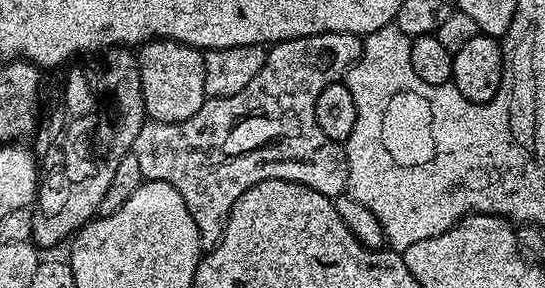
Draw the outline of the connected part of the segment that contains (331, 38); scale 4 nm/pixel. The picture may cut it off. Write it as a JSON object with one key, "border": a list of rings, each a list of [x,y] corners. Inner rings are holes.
{"border":[[[326,32],[282,40],[267,48],[265,66],[261,66],[257,78],[253,78],[241,94],[230,96],[228,100],[210,97],[203,101],[201,110],[185,122],[166,124],[147,120],[141,130],[137,130],[133,155],[141,166],[144,180],[169,182],[169,186],[185,198],[185,206],[189,206],[189,214],[193,214],[193,222],[197,222],[199,242],[204,249],[214,248],[221,238],[237,198],[262,180],[297,182],[332,198],[339,198],[347,192],[346,147],[326,136],[321,126],[317,126],[315,107],[321,90],[330,84],[340,83],[346,77],[347,69],[358,62],[362,49],[362,39],[348,32]]]}

